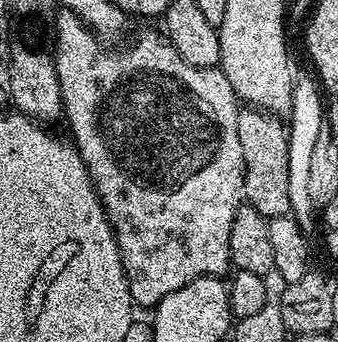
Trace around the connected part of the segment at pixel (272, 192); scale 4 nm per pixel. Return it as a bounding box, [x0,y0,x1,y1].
[236,108,291,219]

